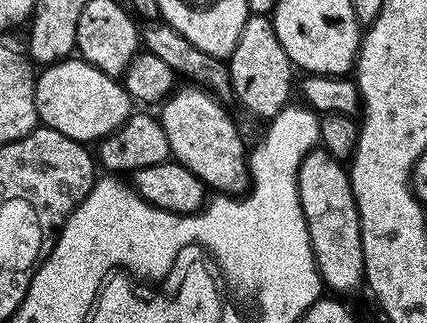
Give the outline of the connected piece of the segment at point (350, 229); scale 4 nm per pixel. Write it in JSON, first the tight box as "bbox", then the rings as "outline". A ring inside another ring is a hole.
{"bbox":[296,147,365,295],"outline":[[[317,147],[300,160],[296,182],[321,282],[336,295],[354,292],[365,280],[360,220],[349,170],[323,147]]]}

